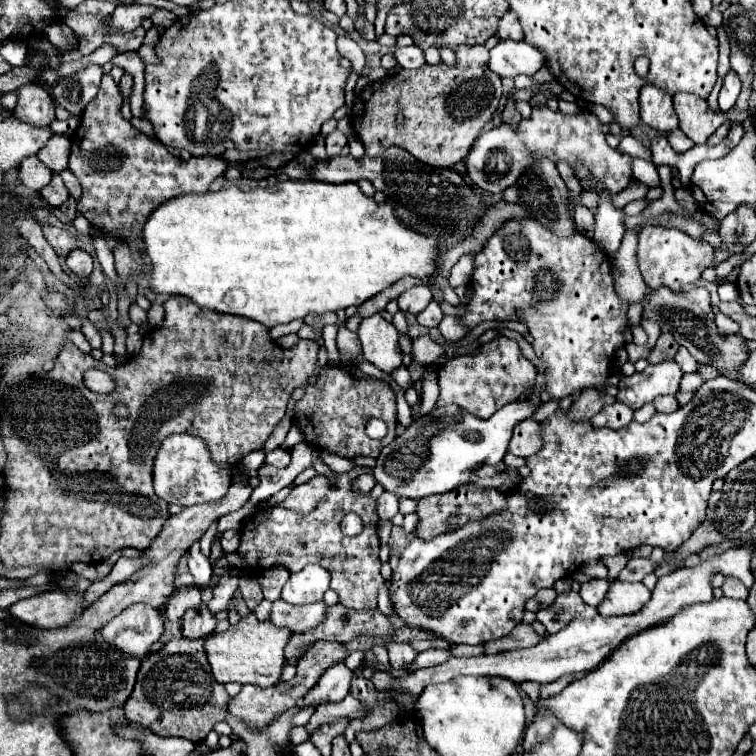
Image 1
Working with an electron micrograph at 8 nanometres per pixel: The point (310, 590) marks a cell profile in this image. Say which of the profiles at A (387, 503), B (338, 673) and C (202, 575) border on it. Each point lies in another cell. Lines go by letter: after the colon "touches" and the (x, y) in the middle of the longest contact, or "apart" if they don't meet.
A: apart
B: apart
C: apart

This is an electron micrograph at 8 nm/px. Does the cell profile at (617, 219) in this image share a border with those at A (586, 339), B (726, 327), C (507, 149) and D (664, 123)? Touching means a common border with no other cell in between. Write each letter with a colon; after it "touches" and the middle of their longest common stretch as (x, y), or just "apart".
A: touches (600, 248)
B: apart
C: touches (605, 189)
D: apart

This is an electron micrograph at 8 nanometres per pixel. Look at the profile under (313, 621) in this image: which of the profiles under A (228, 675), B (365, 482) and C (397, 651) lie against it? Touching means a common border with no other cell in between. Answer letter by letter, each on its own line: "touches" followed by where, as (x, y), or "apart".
A: touches (280, 626)
B: apart
C: apart

